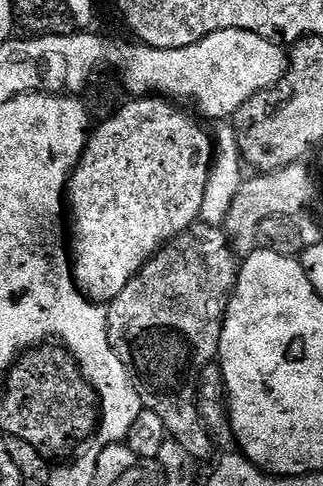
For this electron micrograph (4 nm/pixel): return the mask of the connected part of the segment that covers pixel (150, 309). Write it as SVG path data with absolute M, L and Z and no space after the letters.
M194 224L188 230L184 230L177 238L171 239L166 246L154 254L151 261L145 265L140 272L130 280L127 288L115 296L113 302L108 303L107 313L109 316L109 343L114 352L123 360L123 364L129 369L133 383L137 385L137 391L141 397L142 407L146 411L159 416L163 420L166 435L180 444L197 462L209 459L215 454L215 447L206 429L203 428L202 421L199 420L197 411L197 377L201 375L201 370L208 362L214 361L218 357L217 349L221 343L221 323L225 321L225 313L229 307L229 300L233 297L233 288L237 285L237 271L239 269L238 259L235 257L233 247L229 244L229 237L225 235L224 229L219 226L207 226L204 224Z

